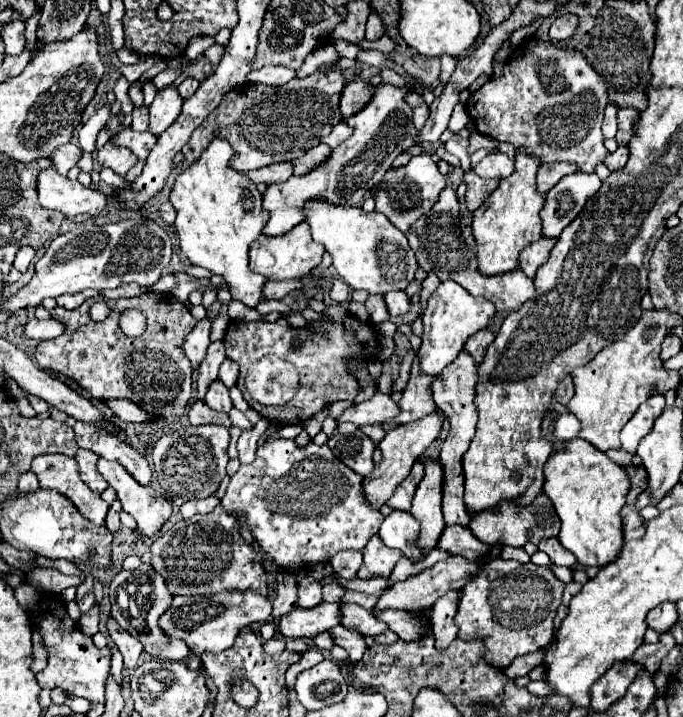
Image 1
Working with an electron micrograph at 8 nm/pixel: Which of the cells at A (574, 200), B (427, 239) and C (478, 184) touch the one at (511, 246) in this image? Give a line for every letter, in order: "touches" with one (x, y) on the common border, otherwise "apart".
A: touches (540, 216)
B: touches (489, 274)
C: touches (488, 197)

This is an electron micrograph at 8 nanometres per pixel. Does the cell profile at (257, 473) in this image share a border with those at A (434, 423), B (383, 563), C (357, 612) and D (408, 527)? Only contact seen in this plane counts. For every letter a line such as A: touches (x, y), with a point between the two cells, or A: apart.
A: touches (364, 497)
B: touches (368, 542)
C: apart
D: touches (380, 525)

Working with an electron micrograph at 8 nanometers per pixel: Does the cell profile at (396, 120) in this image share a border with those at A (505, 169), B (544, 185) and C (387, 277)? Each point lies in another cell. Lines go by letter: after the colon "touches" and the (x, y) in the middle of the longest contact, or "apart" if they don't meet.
A: apart
B: apart
C: touches (329, 205)

